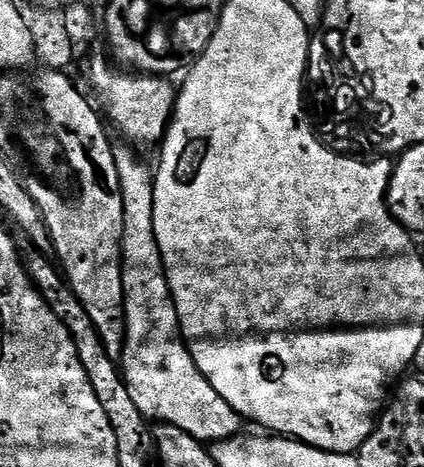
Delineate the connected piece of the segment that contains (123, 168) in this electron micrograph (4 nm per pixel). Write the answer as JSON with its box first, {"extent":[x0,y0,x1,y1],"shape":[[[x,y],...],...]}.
{"extent":[114,144,244,444],"shape":[[[126,144],[114,148],[116,174],[120,176],[120,192],[124,196],[122,283],[126,293],[126,343],[120,359],[122,379],[126,381],[128,396],[132,396],[136,408],[148,420],[172,424],[203,444],[235,438],[243,433],[244,419],[208,384],[182,338],[176,304],[168,288],[160,244],[156,240],[154,170],[146,167],[137,153],[137,149]]]}

